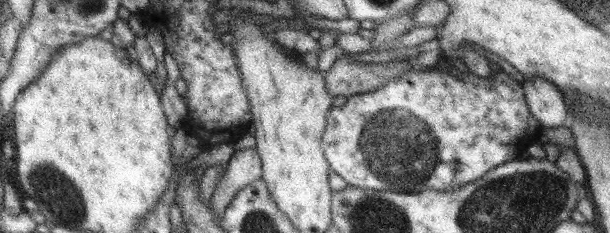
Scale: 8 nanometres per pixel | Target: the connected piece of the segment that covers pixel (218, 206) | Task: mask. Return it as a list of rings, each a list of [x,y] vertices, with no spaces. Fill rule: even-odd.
[[[243,148],[233,153],[226,162],[226,171],[215,188],[210,206],[218,217],[247,186],[262,178],[262,160],[255,148]]]

